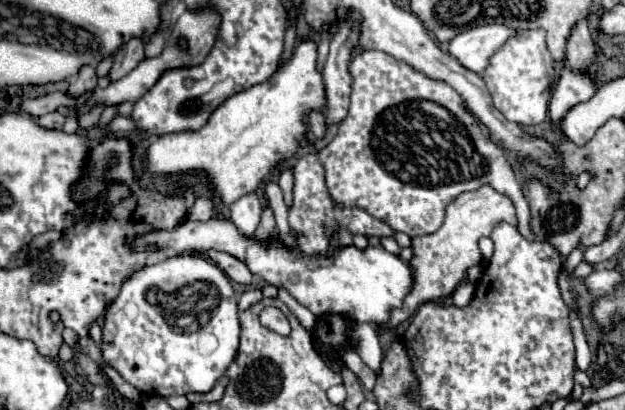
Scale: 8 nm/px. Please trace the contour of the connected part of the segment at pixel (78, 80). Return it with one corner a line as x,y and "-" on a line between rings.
79,68
77,76
69,78
67,92
77,96
77,94
83,94
87,90
93,90
95,86
97,86
97,72
95,72
95,68

